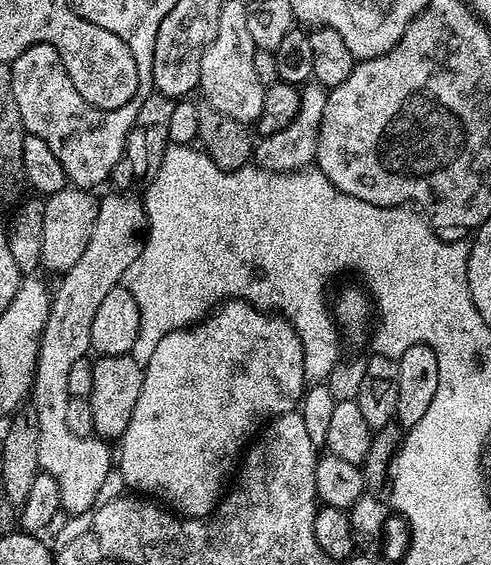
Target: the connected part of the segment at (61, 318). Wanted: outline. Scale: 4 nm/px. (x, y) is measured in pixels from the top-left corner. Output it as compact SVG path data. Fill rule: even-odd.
M108 195L99 200L98 221L94 221L94 233L90 233L90 242L77 264L73 265L62 276L58 289L53 292L51 308L44 323L43 335L40 338L39 353L36 358L36 376L32 379L30 407L38 417L38 461L43 474L58 481L60 506L72 515L87 516L101 502L105 494L104 486L108 483L108 474L114 471L114 451L107 442L99 437L87 439L78 437L66 422L67 406L71 395L67 388L67 377L74 362L85 358L90 347L91 322L99 303L110 293L110 289L119 286L123 275L131 262L138 257L142 246L142 236L146 231L146 212L144 204L132 195Z

